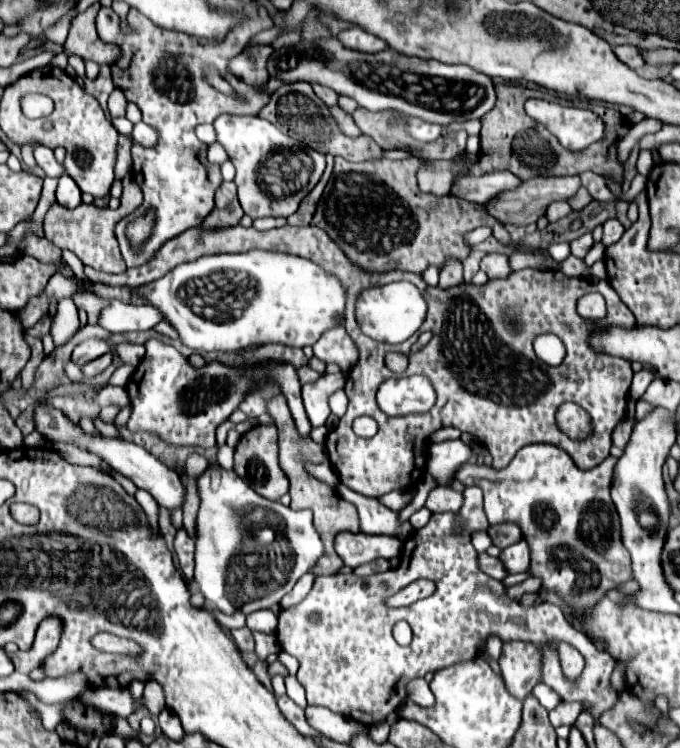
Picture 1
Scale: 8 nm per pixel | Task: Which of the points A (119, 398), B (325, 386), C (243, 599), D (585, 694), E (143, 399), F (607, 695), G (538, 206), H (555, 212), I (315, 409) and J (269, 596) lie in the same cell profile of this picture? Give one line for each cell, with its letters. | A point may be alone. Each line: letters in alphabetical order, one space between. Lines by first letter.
A
B I
C J
D F
E
G
H

